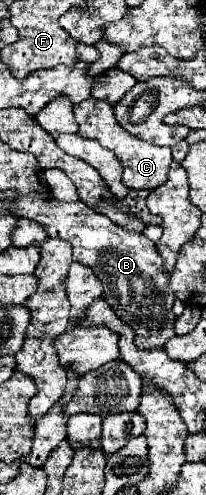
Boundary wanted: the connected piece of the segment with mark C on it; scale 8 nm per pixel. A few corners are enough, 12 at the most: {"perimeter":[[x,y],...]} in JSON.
{"perimeter":[[113,105],[73,107],[79,135],[111,149],[123,185],[153,191],[168,179],[171,147],[133,137]]}

